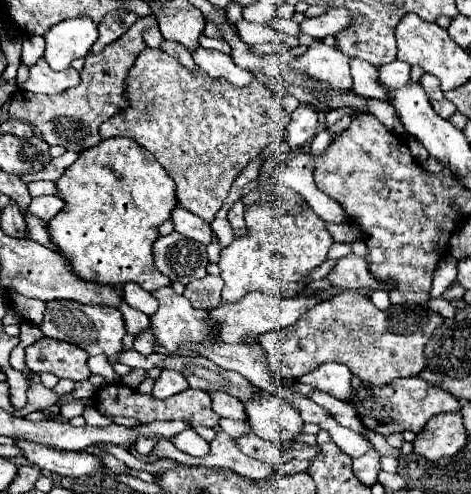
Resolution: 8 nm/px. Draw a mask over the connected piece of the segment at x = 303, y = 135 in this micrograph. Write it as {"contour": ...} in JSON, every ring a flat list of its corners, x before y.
{"contour":[[301,104,293,114,287,128,287,144,289,148,301,148,309,140,315,138,319,130,319,116,309,106]]}

